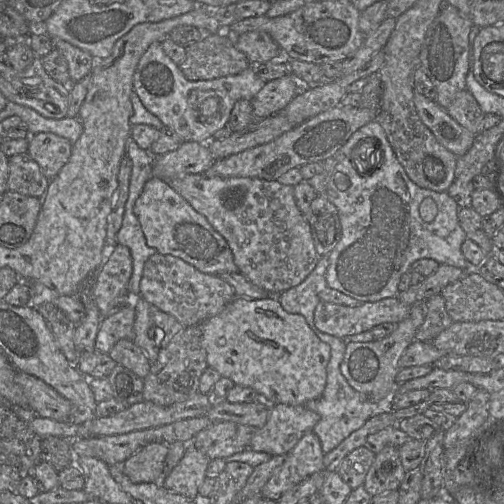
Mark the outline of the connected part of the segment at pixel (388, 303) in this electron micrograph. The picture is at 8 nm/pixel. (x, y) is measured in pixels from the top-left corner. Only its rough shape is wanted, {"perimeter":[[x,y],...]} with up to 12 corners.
{"perimeter":[[398,297],[357,307],[320,301],[316,327],[346,339],[400,323],[411,307]]}

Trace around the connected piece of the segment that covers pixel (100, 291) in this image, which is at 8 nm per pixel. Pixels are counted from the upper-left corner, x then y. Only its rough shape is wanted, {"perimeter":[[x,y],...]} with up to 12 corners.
{"perimeter":[[118,243],[93,276],[103,317],[128,303],[133,258]]}

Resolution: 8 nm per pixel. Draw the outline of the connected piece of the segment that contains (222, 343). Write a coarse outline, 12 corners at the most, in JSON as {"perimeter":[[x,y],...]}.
{"perimeter":[[278,297],[199,325],[208,366],[270,406],[322,395],[330,346]]}

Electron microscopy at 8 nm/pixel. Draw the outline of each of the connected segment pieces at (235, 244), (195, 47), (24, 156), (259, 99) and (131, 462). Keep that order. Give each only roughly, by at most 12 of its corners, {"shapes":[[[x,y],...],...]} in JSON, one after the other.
{"shapes":[[[186,174],[166,181],[269,294],[316,267],[293,186]],[[205,33],[186,46],[186,79],[236,75],[251,65],[234,38]],[[28,152],[8,157],[7,190],[43,197],[49,179]],[[293,75],[267,82],[250,101],[255,118],[282,112],[301,89]],[[146,444],[122,463],[134,483],[162,482],[168,448]]]}

